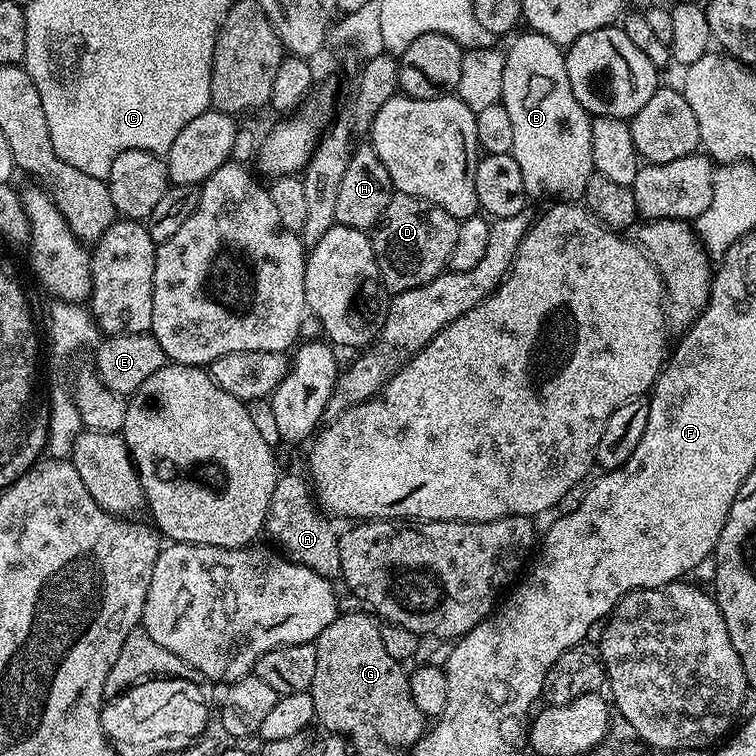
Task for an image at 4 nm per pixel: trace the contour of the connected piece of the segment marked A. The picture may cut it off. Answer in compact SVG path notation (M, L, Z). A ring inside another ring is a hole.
M294 474L281 475L277 479L264 519L265 535L269 536L273 545L278 544L276 546L279 551L288 560L332 580L340 573L341 554L339 535L330 523L332 522L318 511L305 479L303 481Z

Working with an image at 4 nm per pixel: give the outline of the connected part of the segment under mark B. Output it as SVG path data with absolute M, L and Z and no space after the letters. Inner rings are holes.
M531 30L524 33L504 52L502 70L502 94L500 99L506 113L510 116L511 129L514 130L512 157L522 170L522 182L529 197L553 196L556 202L576 202L584 195L584 187L594 174L592 166L592 121L593 117L574 98L570 90L570 78L566 78L564 52L561 45L550 42L542 34Z

